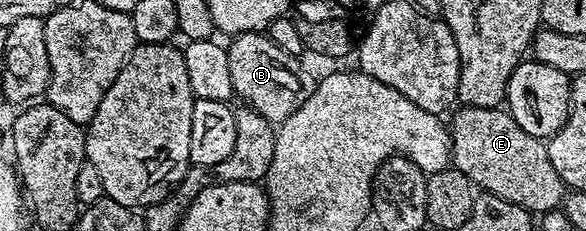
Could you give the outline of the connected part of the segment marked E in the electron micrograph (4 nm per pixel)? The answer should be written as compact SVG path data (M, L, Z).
M461 106L450 119L451 162L477 188L496 195L514 206L524 207L532 215L559 208L566 188L548 159L545 142L524 131L503 108Z

